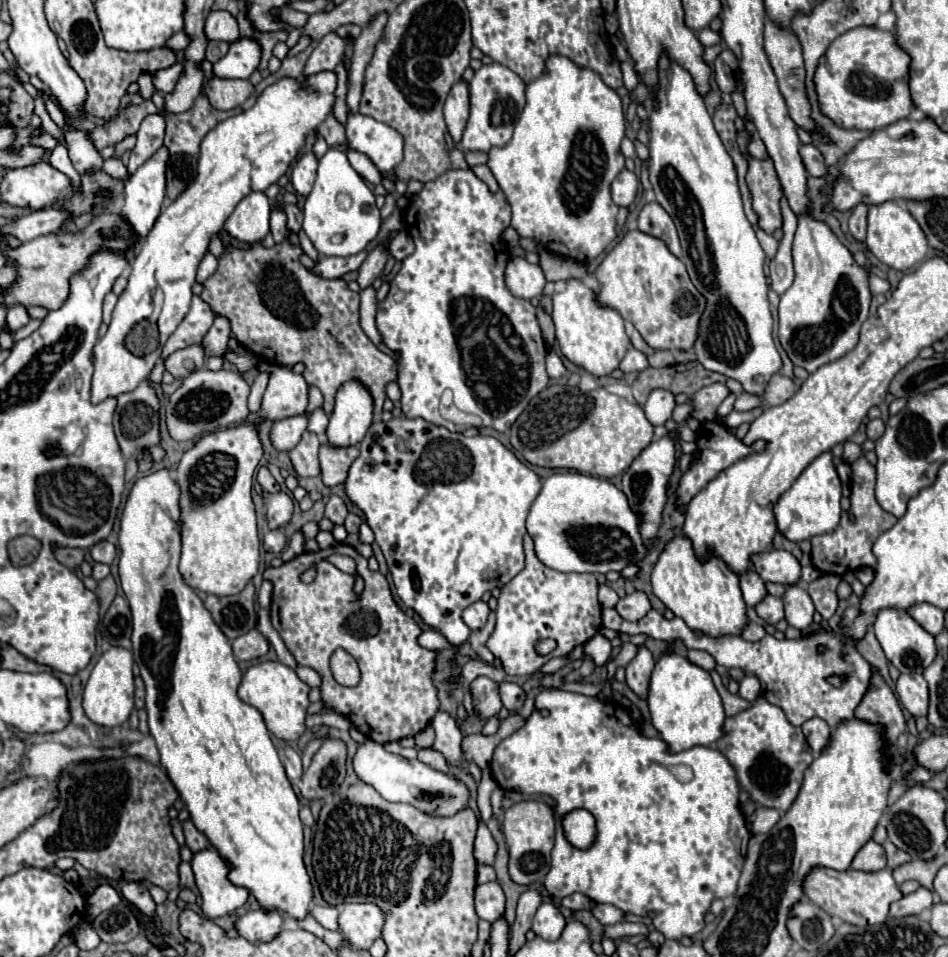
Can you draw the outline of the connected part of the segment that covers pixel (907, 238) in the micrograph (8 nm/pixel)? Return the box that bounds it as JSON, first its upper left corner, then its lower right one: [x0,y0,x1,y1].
[866,202,928,270]

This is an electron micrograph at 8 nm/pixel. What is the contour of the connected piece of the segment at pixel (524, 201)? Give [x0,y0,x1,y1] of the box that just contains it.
[488,56,624,264]

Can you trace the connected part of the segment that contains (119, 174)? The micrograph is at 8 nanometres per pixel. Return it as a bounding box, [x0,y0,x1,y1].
[104,156,128,180]

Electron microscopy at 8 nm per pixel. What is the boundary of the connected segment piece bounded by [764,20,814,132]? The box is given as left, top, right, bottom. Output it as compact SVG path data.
M766 20L766 28L764 28L764 50L768 54L768 60L772 64L774 74L778 78L780 92L786 98L786 106L788 106L790 118L798 126L802 126L804 130L812 132L814 130L814 120L810 118L810 102L808 102L806 90L804 90L804 60L802 60L802 48L800 48L798 38L794 36L792 30L782 30L774 22Z

